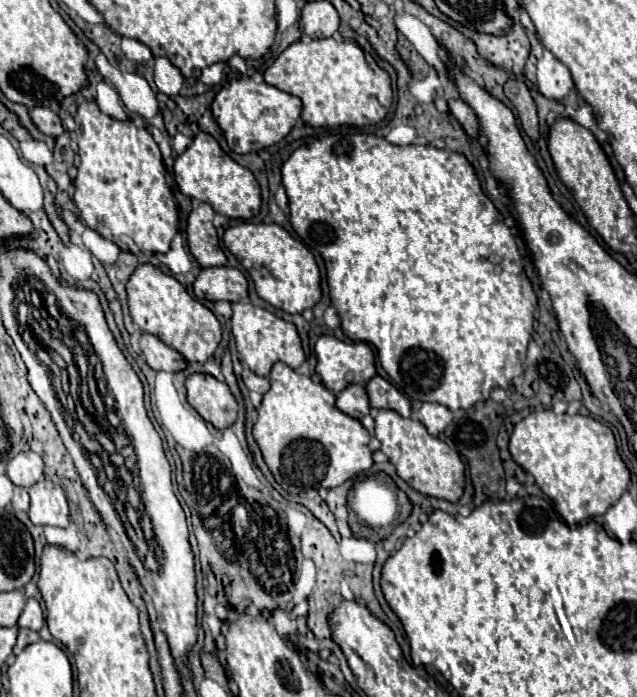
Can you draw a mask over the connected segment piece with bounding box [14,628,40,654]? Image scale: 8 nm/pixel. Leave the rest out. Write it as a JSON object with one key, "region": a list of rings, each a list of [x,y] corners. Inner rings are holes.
{"region":[[[18,628],[18,642],[16,642],[14,652],[18,654],[18,652],[20,652],[20,650],[24,650],[28,644],[38,642],[38,640],[40,640],[38,632],[34,632],[34,630],[30,630],[30,628]]]}

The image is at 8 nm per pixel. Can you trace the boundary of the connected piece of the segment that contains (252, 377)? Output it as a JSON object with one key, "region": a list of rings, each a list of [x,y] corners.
{"region":[[[244,368],[244,372],[242,372],[242,380],[244,380],[244,384],[248,386],[248,390],[252,390],[252,392],[266,394],[266,392],[270,390],[270,380],[264,378],[264,376],[254,374],[254,372],[248,370],[248,368]]]}

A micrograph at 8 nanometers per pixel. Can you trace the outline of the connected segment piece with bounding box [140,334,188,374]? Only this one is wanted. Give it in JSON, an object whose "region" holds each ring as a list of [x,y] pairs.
{"region":[[[152,334],[142,336],[140,350],[142,350],[142,354],[152,370],[164,370],[164,372],[174,374],[174,372],[184,370],[188,364],[178,350],[166,346],[162,340],[158,340]]]}

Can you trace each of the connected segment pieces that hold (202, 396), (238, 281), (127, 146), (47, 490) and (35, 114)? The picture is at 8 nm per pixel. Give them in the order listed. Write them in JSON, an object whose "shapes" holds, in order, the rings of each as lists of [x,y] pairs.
{"shapes":[[[[192,374],[186,380],[188,404],[216,430],[230,428],[238,418],[238,402],[228,386],[208,374]]],[[[220,266],[220,268],[204,268],[196,282],[194,294],[202,300],[228,300],[240,302],[248,298],[248,280],[238,268]]],[[[84,102],[78,106],[78,112],[74,116],[76,122],[76,136],[78,136],[78,176],[74,180],[74,194],[72,200],[82,216],[82,220],[94,228],[104,238],[116,242],[122,246],[122,250],[128,250],[128,244],[122,242],[122,238],[132,238],[140,252],[162,252],[166,254],[170,250],[172,238],[178,234],[178,208],[174,202],[174,196],[166,184],[164,176],[164,164],[160,156],[160,148],[154,142],[152,134],[144,128],[136,128],[130,120],[120,122],[100,112],[96,102]]],[[[42,478],[28,492],[30,492],[28,516],[34,524],[38,526],[48,524],[58,528],[68,528],[72,524],[68,512],[68,500],[62,486]]],[[[42,106],[32,108],[30,116],[36,122],[36,126],[40,128],[40,132],[44,132],[48,136],[54,136],[56,138],[56,136],[60,136],[64,132],[62,122],[60,122],[60,116],[54,110],[50,110],[50,108],[42,108]]]]}

